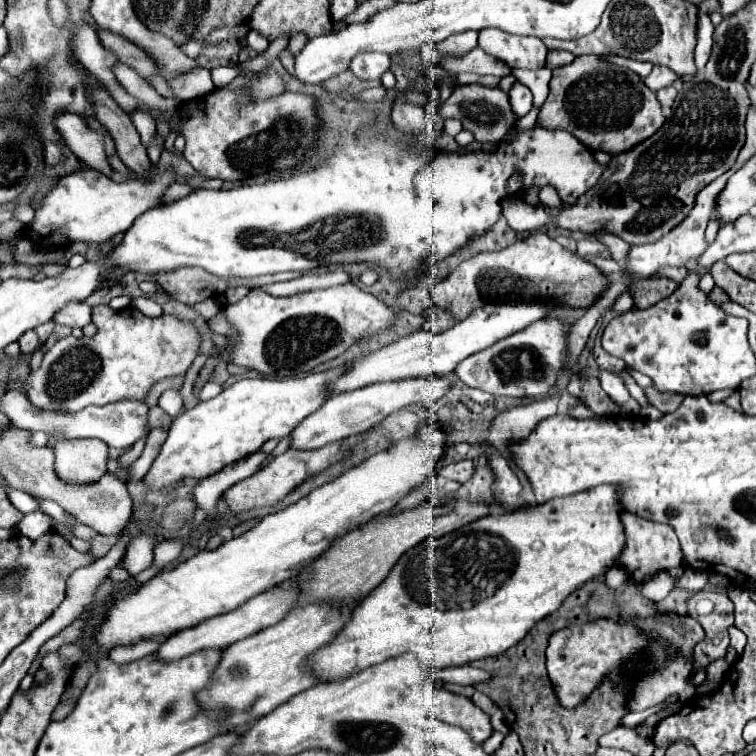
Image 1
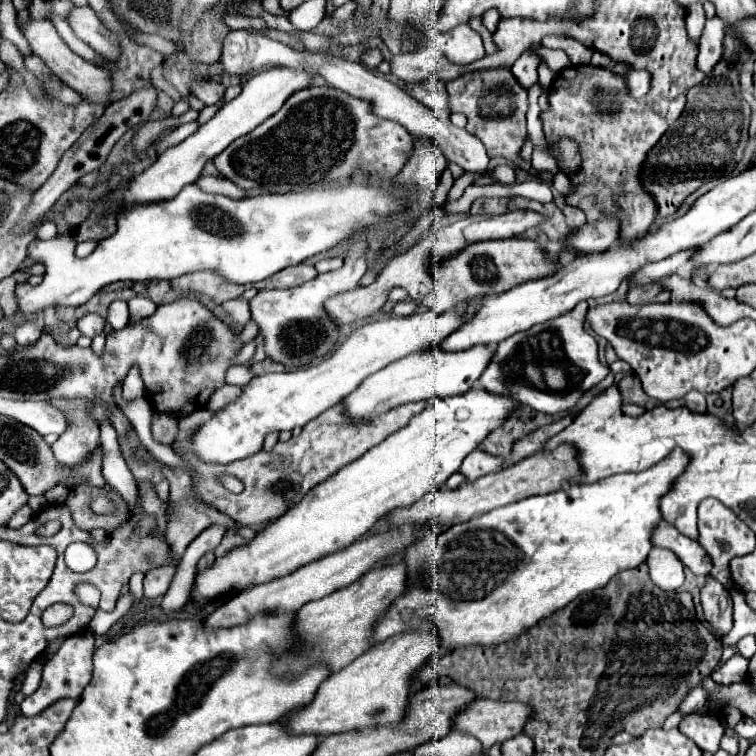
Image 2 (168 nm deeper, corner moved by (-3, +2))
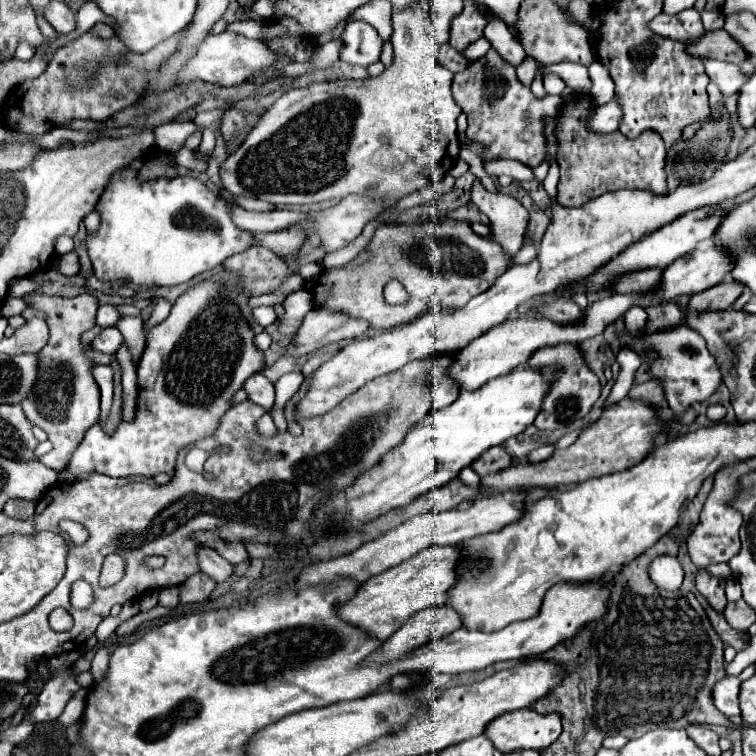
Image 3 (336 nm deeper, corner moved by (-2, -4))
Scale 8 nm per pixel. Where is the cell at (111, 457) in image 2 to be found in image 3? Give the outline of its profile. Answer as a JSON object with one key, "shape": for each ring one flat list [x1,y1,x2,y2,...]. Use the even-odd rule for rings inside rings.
{"shape":[[94,366,92,368,94,380,100,386,102,392,102,412,100,412,100,420,106,422,108,414,110,414,110,406,112,406,112,368,110,366]]}

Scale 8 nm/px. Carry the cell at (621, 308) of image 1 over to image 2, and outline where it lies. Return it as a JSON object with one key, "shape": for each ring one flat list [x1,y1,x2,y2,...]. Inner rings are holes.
{"shape":[[579,302,563,316,509,336,497,346,495,358,479,378,479,384,495,394,509,394,547,416,573,410,581,396,610,373,610,368,599,362,595,338,585,334,585,314,587,302]]}

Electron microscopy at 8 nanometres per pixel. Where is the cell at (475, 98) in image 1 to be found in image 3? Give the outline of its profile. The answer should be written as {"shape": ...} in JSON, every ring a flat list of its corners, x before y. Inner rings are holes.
{"shape":[[490,48,488,54,478,58,470,68,454,76,452,96,468,118,466,136,482,146,480,158,484,162,510,158,526,164,528,168,536,168,544,162,542,118,556,116,562,106,562,98,536,98,530,88,520,84,516,78,516,68,512,68,512,64,508,64,494,48]]}

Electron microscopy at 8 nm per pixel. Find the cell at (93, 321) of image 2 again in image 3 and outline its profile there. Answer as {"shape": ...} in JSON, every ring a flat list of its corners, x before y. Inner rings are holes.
{"shape":[[104,328,94,340,92,340,92,348,98,352,106,352,106,354,114,354,118,350,118,346,124,342,122,334,118,328]]}

